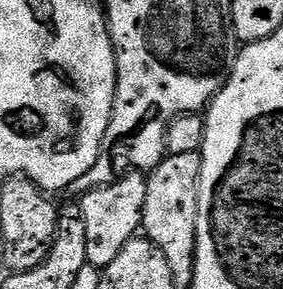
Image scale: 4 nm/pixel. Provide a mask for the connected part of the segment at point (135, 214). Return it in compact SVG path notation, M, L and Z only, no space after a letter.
M129 171L114 183L91 189L79 198L82 223L86 223L86 259L91 268L102 271L110 263L114 263L116 256L122 252L122 247L126 247L126 243L130 243L141 232L147 186L143 172Z

